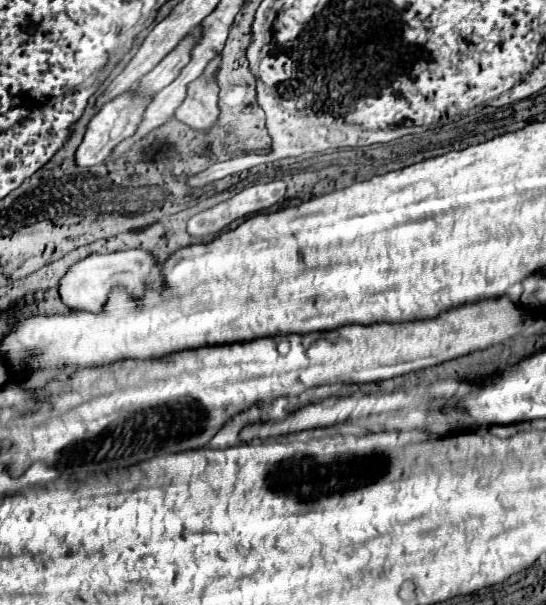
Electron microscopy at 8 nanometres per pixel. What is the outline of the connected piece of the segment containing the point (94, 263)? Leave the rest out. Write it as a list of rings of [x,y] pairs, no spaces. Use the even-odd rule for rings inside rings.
[[[141,249],[119,251],[109,255],[91,255],[75,263],[59,281],[59,293],[63,303],[69,305],[73,311],[89,311],[89,313],[103,311],[103,307],[107,305],[109,293],[113,289],[125,289],[127,295],[141,299],[147,289],[159,291],[159,287],[163,289],[163,269],[151,253]]]

